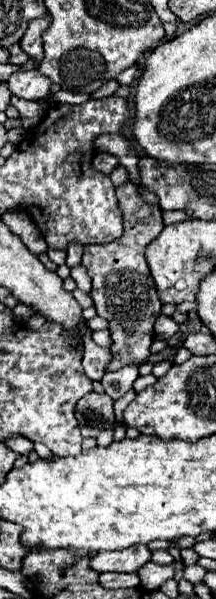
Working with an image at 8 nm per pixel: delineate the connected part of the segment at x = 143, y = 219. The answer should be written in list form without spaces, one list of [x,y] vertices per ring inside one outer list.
[[[131,180],[117,186],[117,200],[125,220],[125,234],[111,244],[91,244],[83,250],[83,266],[93,280],[91,298],[95,302],[97,314],[109,320],[109,330],[113,338],[113,362],[107,366],[107,372],[115,372],[127,364],[141,364],[149,358],[153,324],[163,306],[145,260],[147,244],[155,240],[165,228],[161,218],[163,210],[157,204],[149,204],[143,198],[141,188]]]

